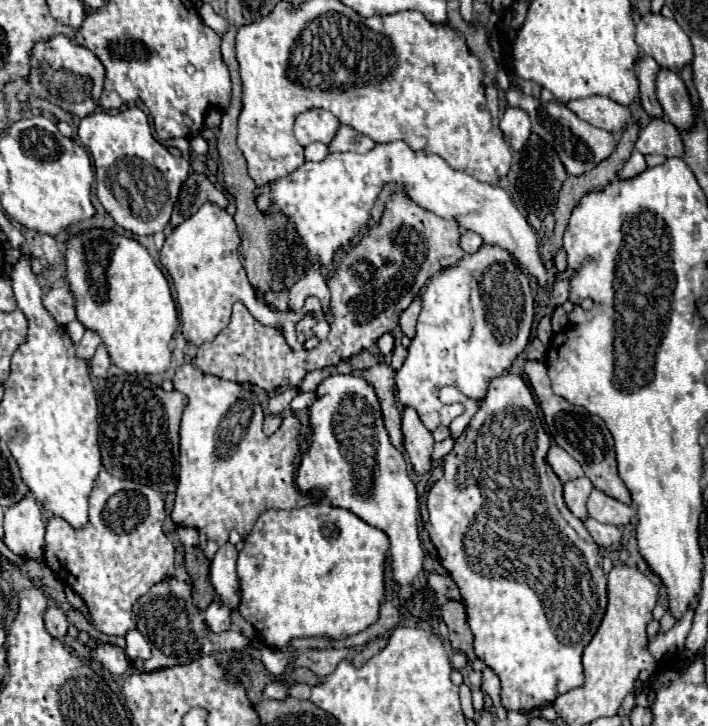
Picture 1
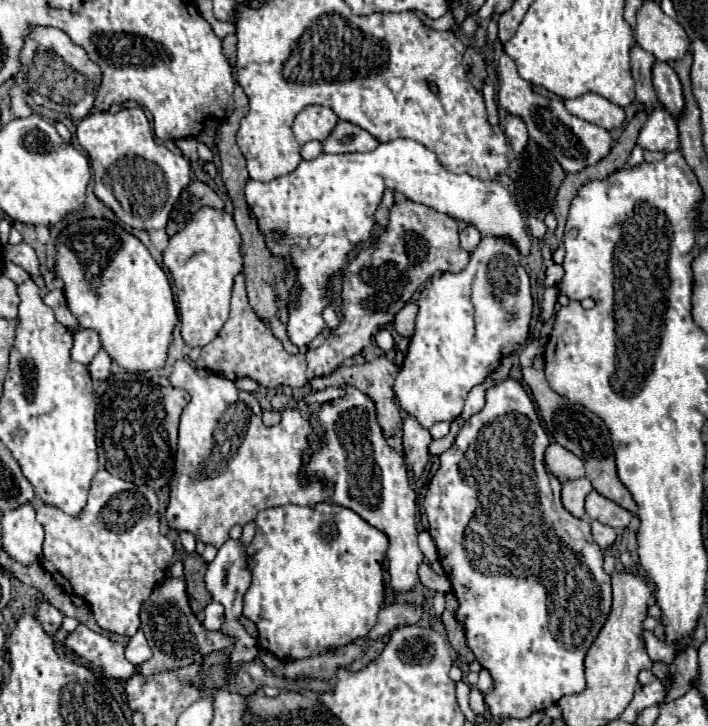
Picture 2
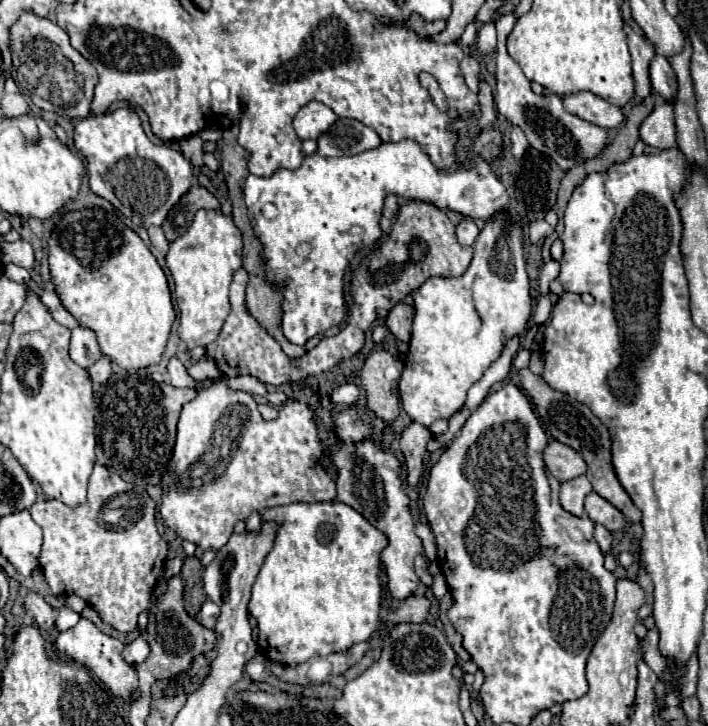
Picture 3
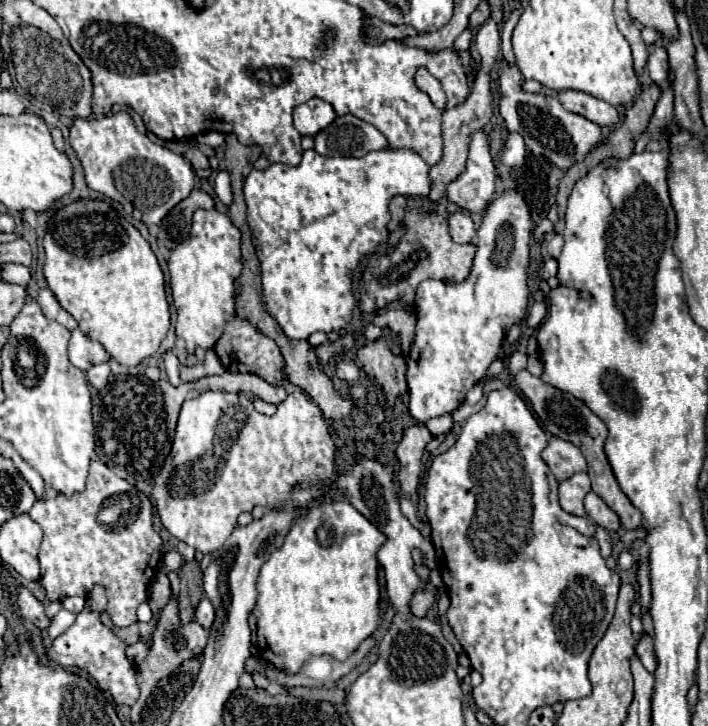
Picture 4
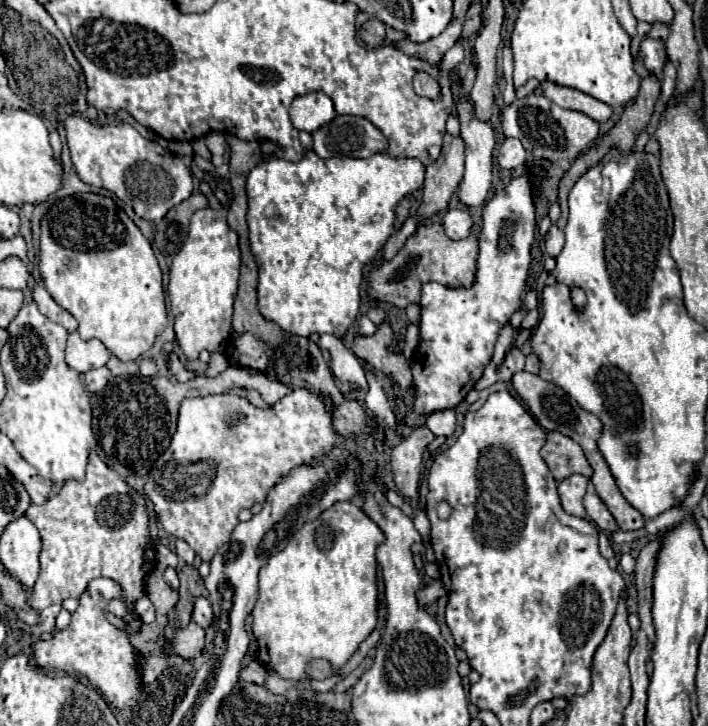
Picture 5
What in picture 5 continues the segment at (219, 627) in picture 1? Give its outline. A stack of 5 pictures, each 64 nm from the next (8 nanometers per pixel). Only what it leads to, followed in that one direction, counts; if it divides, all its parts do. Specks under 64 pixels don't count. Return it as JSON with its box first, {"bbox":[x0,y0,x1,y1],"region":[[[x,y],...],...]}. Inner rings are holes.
{"bbox":[192,598,212,628],"region":[[[198,598],[194,604],[194,612],[192,612],[192,620],[196,624],[200,624],[202,628],[208,628],[208,624],[212,622],[212,606],[206,598]]]}

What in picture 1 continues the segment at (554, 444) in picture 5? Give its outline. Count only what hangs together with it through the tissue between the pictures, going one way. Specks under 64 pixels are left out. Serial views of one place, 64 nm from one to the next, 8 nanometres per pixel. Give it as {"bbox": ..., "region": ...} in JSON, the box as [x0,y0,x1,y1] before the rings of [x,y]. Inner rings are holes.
{"bbox":[546,446,584,482],"region":[[[552,446],[548,450],[548,456],[546,456],[548,464],[552,466],[552,470],[556,472],[556,476],[560,478],[560,482],[568,482],[568,480],[574,480],[574,478],[580,478],[584,476],[584,470],[582,466],[566,452],[562,450],[560,446]]]}

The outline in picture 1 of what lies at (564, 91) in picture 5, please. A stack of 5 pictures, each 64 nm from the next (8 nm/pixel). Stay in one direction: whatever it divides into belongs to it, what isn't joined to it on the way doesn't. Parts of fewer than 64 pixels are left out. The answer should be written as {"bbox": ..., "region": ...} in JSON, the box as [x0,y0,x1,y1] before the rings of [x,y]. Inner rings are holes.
{"bbox":[566,96,630,132],"region":[[[588,96],[580,100],[570,100],[566,104],[578,118],[604,128],[608,132],[622,130],[630,120],[630,110],[606,96]]]}

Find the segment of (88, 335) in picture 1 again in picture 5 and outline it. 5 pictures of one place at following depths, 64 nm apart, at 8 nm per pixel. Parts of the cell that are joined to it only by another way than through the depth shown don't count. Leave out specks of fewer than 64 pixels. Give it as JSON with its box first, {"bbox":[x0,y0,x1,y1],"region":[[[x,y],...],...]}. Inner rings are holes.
{"bbox":[66,332,110,374],"region":[[[72,332],[68,336],[68,346],[66,346],[66,364],[80,372],[80,374],[86,374],[88,370],[94,370],[94,368],[102,368],[106,366],[110,358],[110,352],[108,348],[92,338],[92,340],[82,340],[78,332]]]}

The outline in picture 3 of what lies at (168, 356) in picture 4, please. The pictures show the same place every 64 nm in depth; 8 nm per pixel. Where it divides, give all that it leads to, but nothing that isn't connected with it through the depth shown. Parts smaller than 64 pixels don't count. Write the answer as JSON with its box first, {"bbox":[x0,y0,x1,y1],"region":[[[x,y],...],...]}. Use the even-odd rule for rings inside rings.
{"bbox":[168,358,196,387],"region":[[[178,358],[168,360],[168,378],[170,378],[170,384],[174,387],[196,387],[196,382],[188,376],[186,366]]]}

